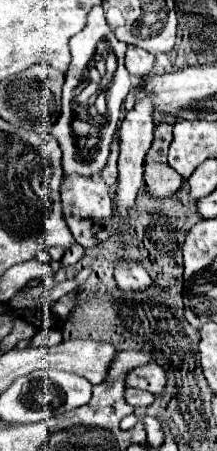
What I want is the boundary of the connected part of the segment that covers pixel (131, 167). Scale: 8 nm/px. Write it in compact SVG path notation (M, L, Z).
M144 98L140 100L134 110L130 110L126 114L126 118L122 120L120 124L120 158L118 158L118 184L116 184L116 204L118 204L118 210L120 210L120 216L122 216L122 224L126 224L128 220L128 208L134 206L134 200L136 200L136 194L138 190L142 188L142 182L144 182L144 158L146 158L146 152L150 150L150 144L152 144L152 132L154 132L154 124L152 124L152 112L154 108L152 106L152 98Z

